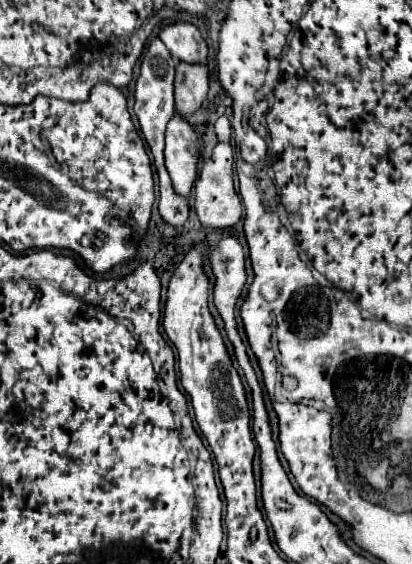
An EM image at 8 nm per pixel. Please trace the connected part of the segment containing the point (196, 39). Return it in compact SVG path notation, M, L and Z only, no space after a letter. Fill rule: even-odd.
M171 23L159 31L159 39L179 61L207 61L207 43L193 23Z

